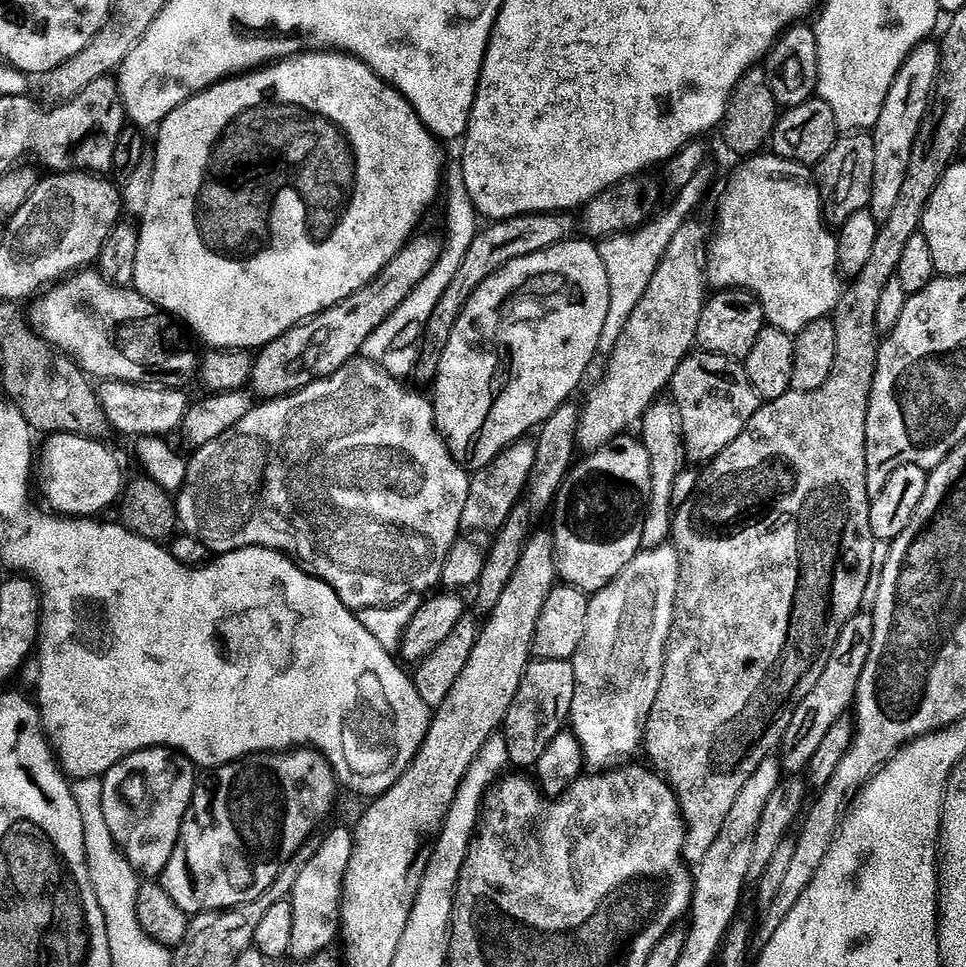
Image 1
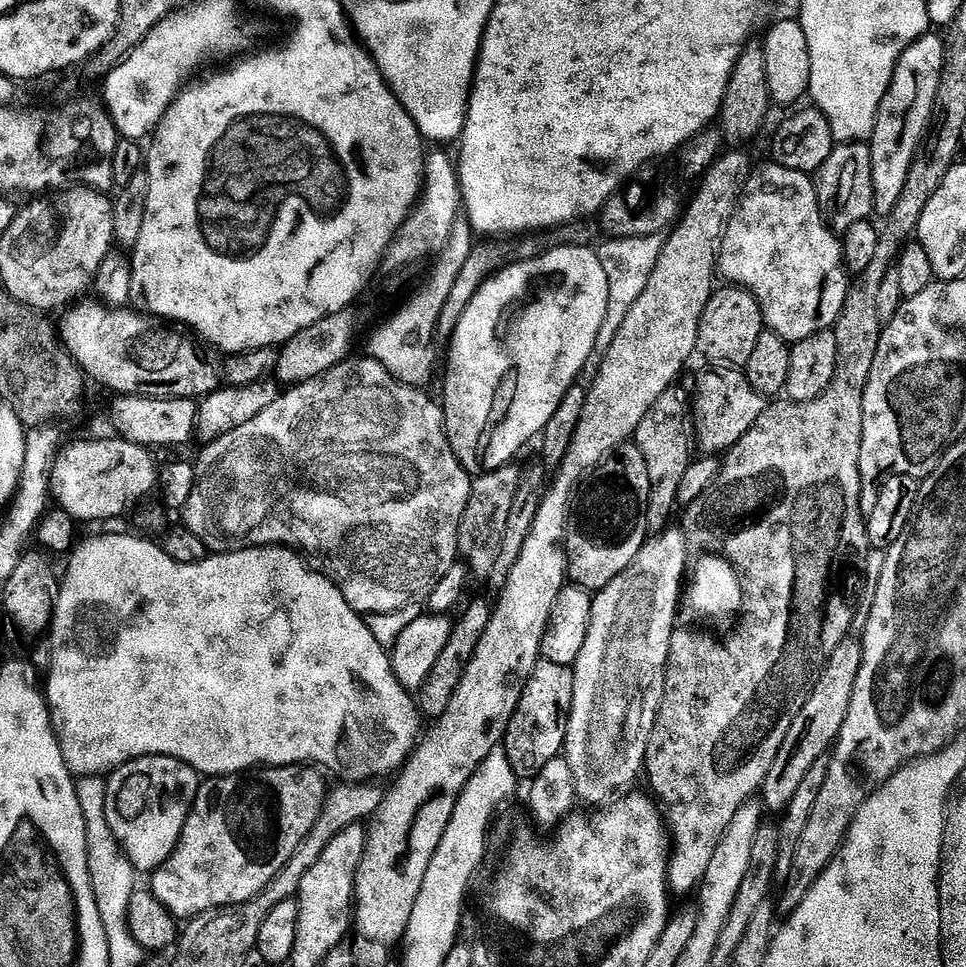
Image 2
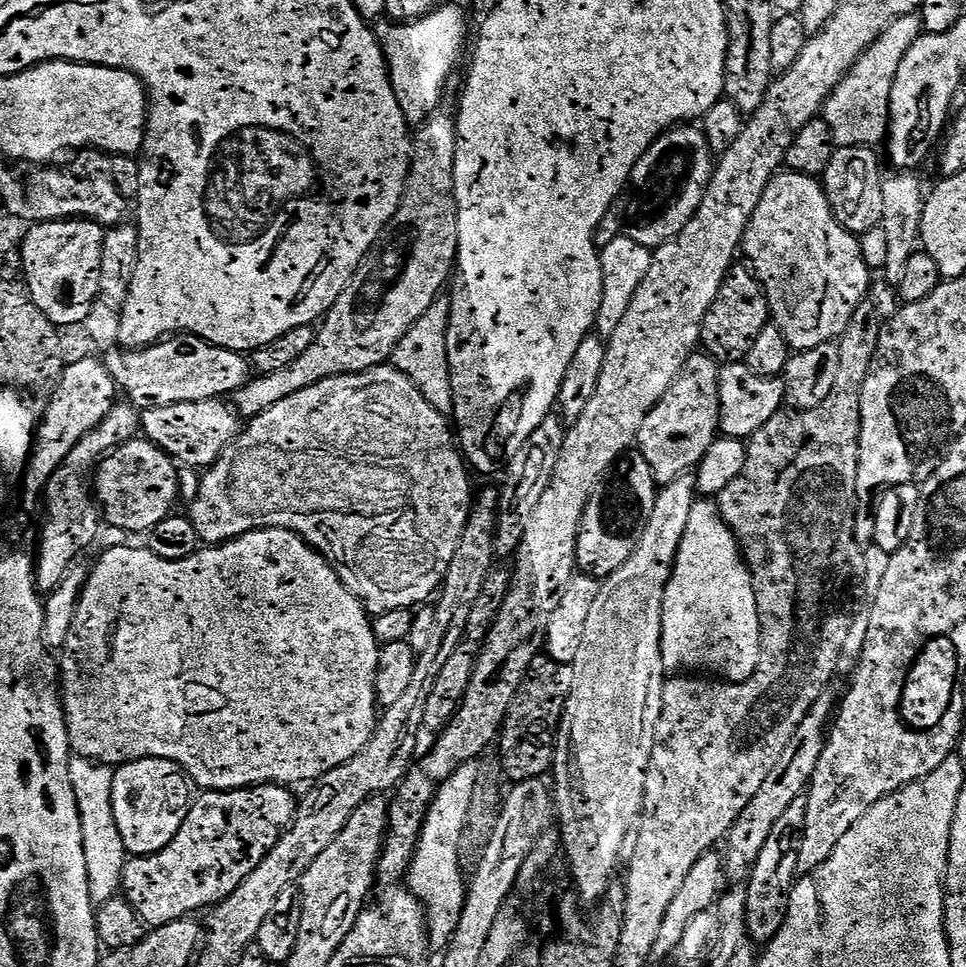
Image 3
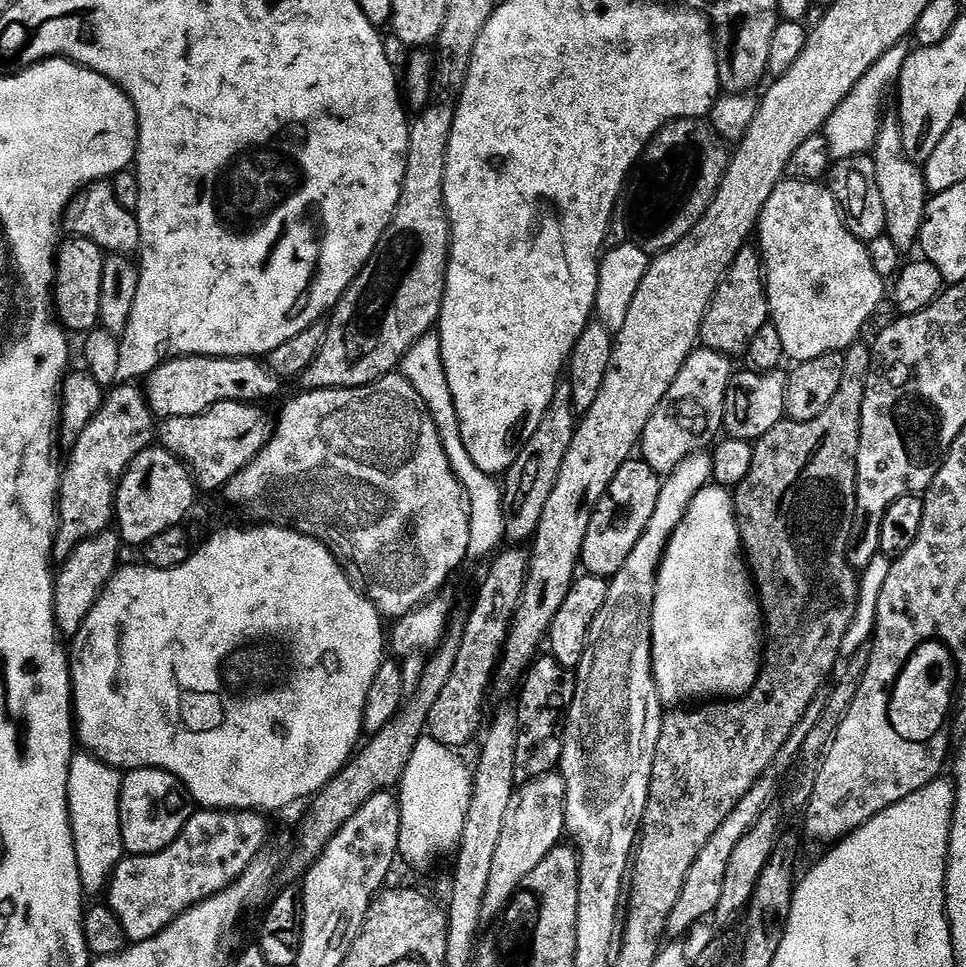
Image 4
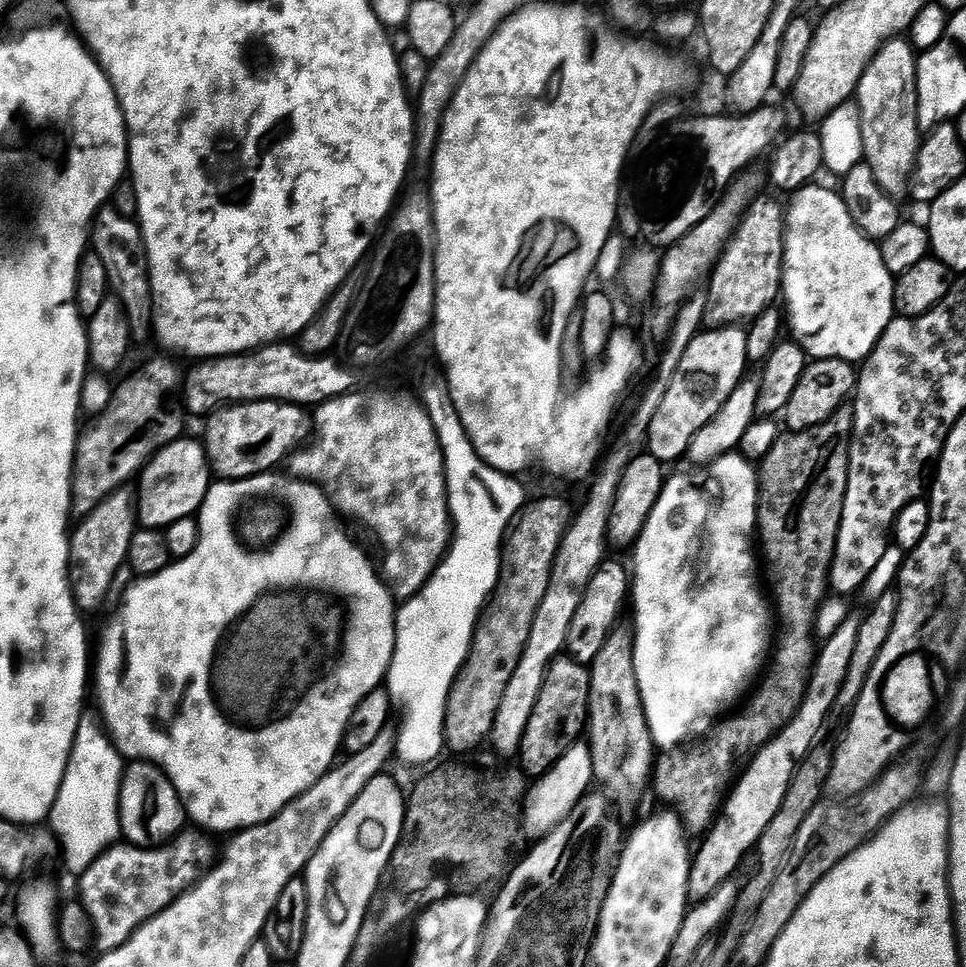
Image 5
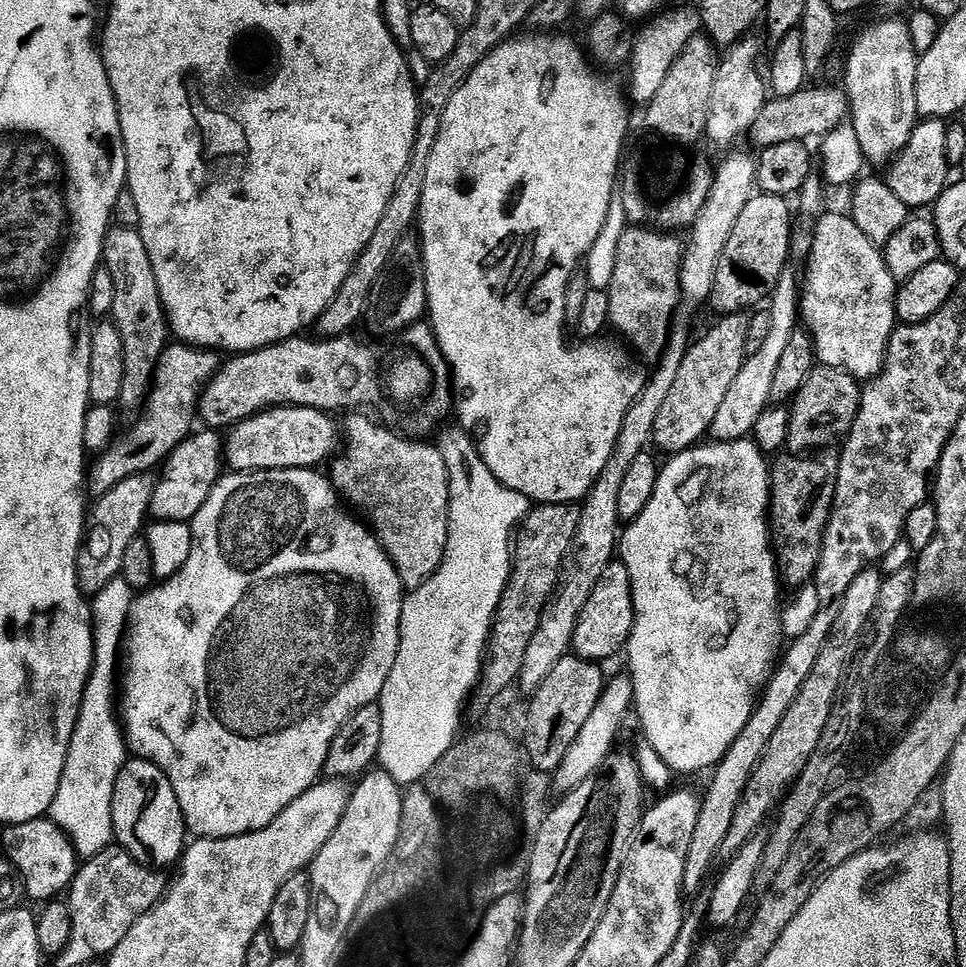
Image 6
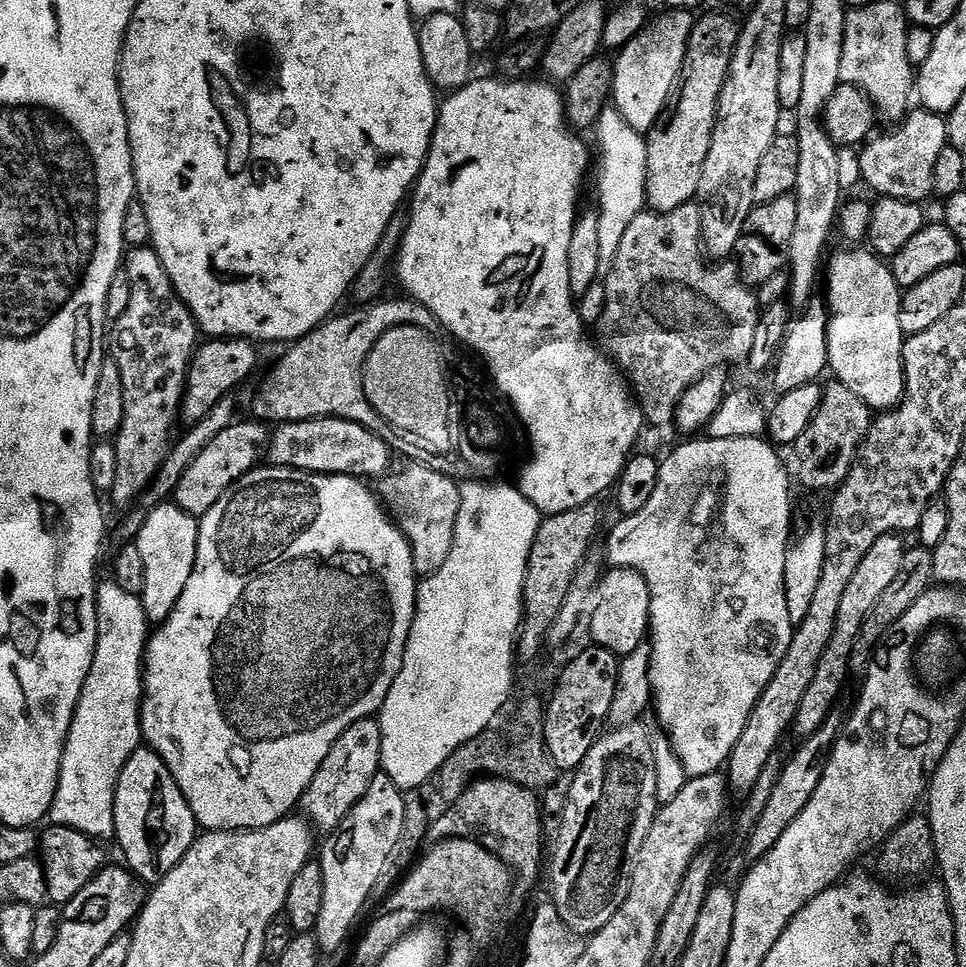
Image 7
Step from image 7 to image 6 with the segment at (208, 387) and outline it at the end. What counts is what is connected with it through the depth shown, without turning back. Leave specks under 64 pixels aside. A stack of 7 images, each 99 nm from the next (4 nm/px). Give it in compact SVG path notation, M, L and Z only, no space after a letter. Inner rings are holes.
M183 342L173 343L166 349L159 367L156 368L152 391L142 409L144 417L129 430L128 436L120 436L95 457L96 465L93 468L91 465L86 476L87 491L91 495L93 492L93 497L99 498L114 490L114 486L118 486L118 482L128 476L159 469L172 455L173 450L193 435L197 427L195 424L198 424L200 397L221 368L221 357L215 351L193 348Z

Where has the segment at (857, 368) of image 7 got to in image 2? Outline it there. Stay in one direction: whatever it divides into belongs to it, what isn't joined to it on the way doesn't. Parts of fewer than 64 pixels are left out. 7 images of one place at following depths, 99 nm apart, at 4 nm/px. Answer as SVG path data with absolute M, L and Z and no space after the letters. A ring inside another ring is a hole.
M768 162L768 165L765 166L761 172L758 170L753 171L751 176L748 179L748 183L746 185L746 195L741 199L735 215L732 216L731 223L728 224L728 233L724 236L724 244L720 248L720 263L718 265L718 272L721 277L725 276L725 281L731 282L736 286L743 286L748 289L748 291L752 292L756 296L756 301L759 302L761 308L764 309L764 323L767 325L771 331L777 332L777 334L784 340L789 342L795 342L797 340L801 340L802 338L810 338L814 334L818 334L819 332L827 332L829 329L835 325L836 319L842 314L842 306L846 302L846 298L848 297L848 290L850 287L850 273L844 262L844 249L842 247L841 241L838 239L837 233L833 231L831 227L826 223L824 219L823 212L820 211L820 199L816 197L816 185L814 183L813 177L806 172L799 172L798 170L790 170L789 168L784 168L780 164L775 162Z

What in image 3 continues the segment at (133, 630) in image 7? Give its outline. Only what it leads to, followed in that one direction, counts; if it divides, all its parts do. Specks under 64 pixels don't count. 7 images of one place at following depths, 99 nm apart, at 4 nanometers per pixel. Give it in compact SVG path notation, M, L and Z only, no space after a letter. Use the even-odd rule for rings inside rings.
M69 759L70 782L74 798L78 802L78 814L82 824L82 850L86 856L86 878L93 905L99 906L117 899L124 883L126 853L124 839L118 834L118 824L114 822L112 809L113 769L109 765L93 760Z

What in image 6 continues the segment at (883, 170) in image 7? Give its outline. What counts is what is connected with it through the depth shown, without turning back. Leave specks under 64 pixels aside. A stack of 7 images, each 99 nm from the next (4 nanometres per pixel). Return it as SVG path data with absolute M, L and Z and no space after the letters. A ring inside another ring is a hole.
M924 118L917 123L914 134L907 146L900 151L899 156L892 161L887 169L886 179L890 190L906 202L910 210L935 205L936 199L944 193L950 183L948 171L950 165L946 154L946 134L948 124L940 118Z

